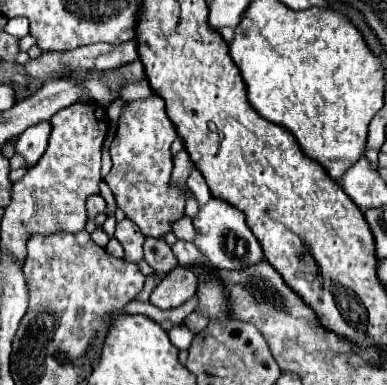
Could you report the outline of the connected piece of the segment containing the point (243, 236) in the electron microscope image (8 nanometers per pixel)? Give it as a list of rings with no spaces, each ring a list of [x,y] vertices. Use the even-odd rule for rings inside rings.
[[[211,198],[205,206],[199,208],[199,214],[193,220],[193,224],[197,228],[197,238],[195,238],[197,248],[201,248],[201,252],[207,254],[211,264],[217,264],[217,268],[221,268],[221,270],[243,270],[243,268],[255,266],[255,264],[265,260],[259,240],[253,236],[253,232],[245,224],[243,212],[239,212],[237,208],[225,204],[217,198]],[[239,242],[245,244],[245,256],[241,256],[241,258],[237,258],[237,254],[235,254],[235,248]]]

